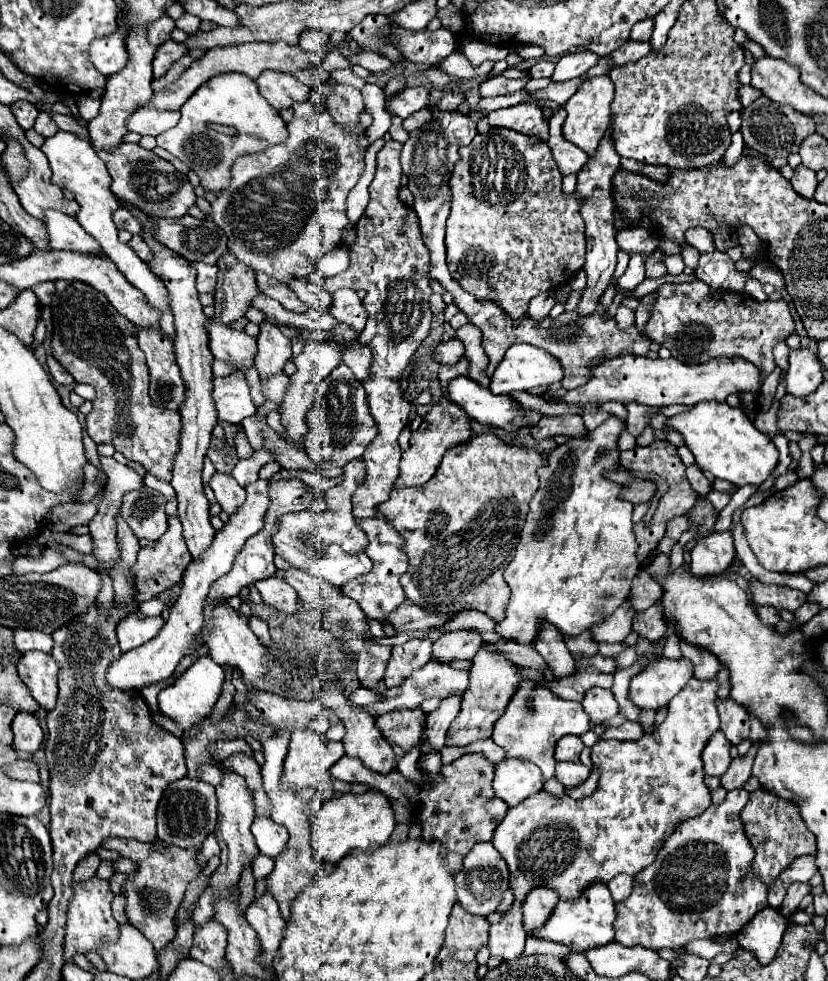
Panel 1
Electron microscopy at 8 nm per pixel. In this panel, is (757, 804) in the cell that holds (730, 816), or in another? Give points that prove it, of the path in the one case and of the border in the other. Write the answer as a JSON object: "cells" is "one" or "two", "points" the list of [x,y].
{"cells":"two","points":[[749,794],[748,802],[744,809],[742,809],[741,818],[746,837],[756,850],[756,856],[752,861],[751,867]]}

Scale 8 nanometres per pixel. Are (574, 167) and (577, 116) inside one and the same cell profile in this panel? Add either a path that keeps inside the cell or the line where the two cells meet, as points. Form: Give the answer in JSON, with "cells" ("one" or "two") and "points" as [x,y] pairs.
{"cells":"two","points":[[563,107],[567,113],[562,127],[562,133],[566,141],[577,145],[584,153],[588,154],[589,158]]}

